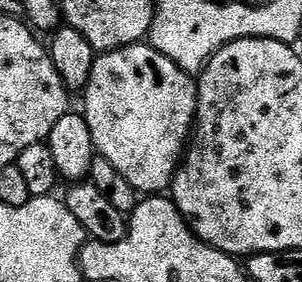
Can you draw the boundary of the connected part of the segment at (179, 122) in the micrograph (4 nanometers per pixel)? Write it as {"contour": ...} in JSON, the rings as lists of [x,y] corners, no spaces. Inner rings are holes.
{"contour":[[[148,44],[125,46],[119,50],[108,52],[107,54],[98,54],[97,57],[95,57],[92,76],[86,85],[84,97],[86,97],[84,117],[88,128],[92,132],[95,151],[97,151],[104,160],[108,160],[108,164],[112,164],[112,168],[116,168],[116,172],[120,172],[120,176],[124,176],[124,180],[128,180],[128,184],[132,184],[132,188],[136,188],[139,195],[158,196],[163,192],[169,191],[174,184],[174,173],[176,173],[179,166],[182,165],[182,160],[188,149],[188,143],[192,137],[192,131],[198,116],[198,84],[191,74],[184,72],[176,64],[172,64],[172,60],[168,60],[168,56],[156,52],[156,48],[152,48]]]}

